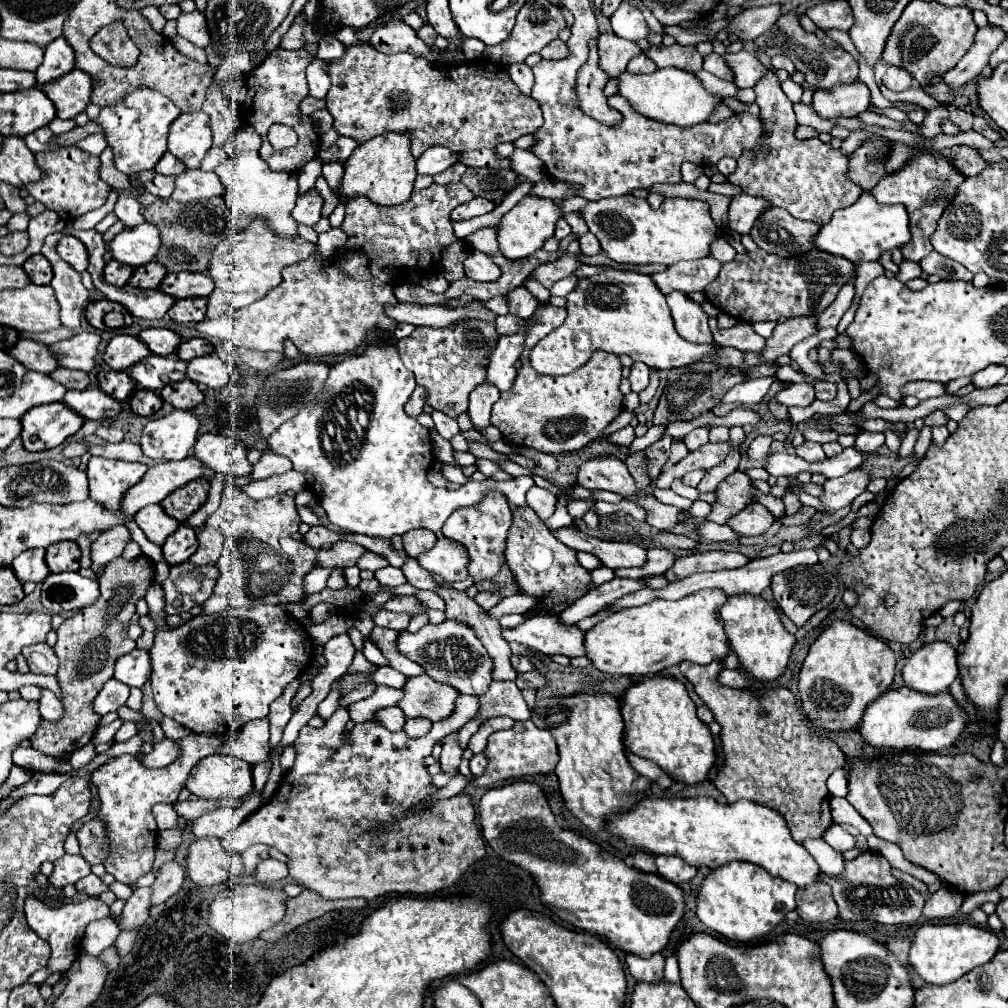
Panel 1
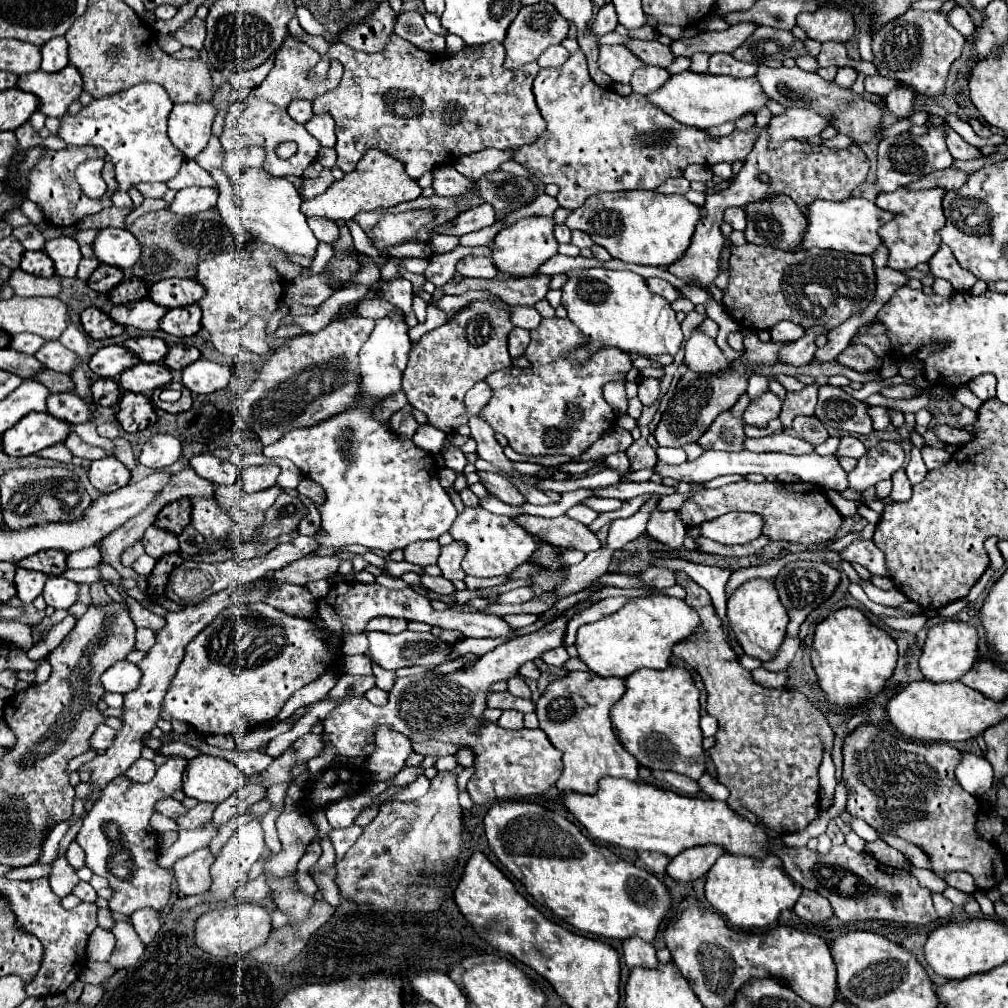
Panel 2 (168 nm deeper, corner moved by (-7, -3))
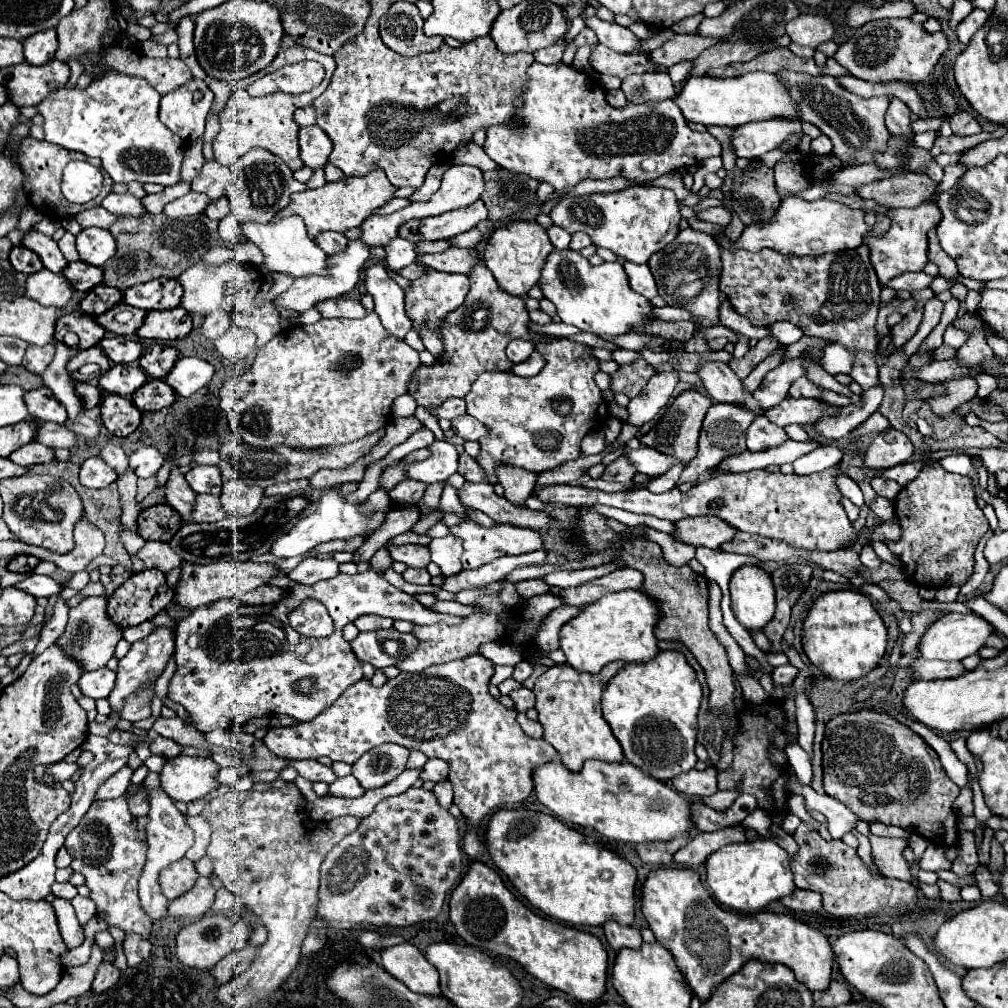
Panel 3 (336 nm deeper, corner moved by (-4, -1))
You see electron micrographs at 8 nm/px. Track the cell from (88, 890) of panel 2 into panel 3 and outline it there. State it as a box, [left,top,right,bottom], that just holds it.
[52,883,76,901]

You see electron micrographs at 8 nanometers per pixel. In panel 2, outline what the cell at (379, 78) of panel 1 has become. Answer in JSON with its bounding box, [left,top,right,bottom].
[313,37,545,179]

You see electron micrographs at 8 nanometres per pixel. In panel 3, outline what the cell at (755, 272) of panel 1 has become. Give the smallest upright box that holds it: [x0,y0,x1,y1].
[720,245,882,389]

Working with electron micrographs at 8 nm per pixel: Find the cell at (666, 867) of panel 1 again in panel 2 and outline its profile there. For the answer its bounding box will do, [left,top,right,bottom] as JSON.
[667,845,725,883]

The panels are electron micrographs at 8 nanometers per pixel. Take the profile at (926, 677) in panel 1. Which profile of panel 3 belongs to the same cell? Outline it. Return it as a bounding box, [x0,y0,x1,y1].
[920,613,994,661]

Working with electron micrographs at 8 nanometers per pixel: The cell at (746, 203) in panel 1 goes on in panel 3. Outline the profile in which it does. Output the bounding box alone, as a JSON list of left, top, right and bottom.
[694,207,730,227]

